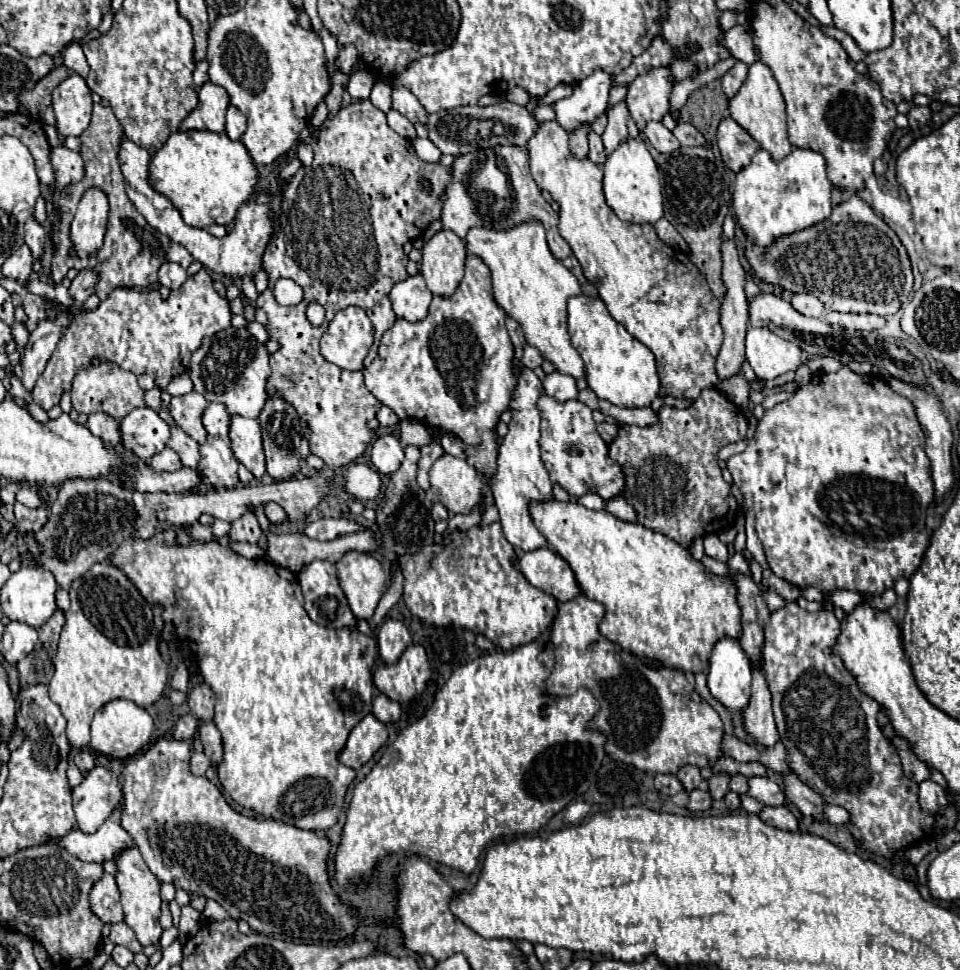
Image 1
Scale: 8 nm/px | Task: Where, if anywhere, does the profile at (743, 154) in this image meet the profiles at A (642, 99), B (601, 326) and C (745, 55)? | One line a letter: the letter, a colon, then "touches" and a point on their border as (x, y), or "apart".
A: apart
B: apart
C: apart

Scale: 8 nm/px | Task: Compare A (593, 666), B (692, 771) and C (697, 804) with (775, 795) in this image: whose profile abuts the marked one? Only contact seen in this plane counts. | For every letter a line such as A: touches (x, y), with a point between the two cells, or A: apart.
A: touches (757, 776)
B: apart
C: apart

